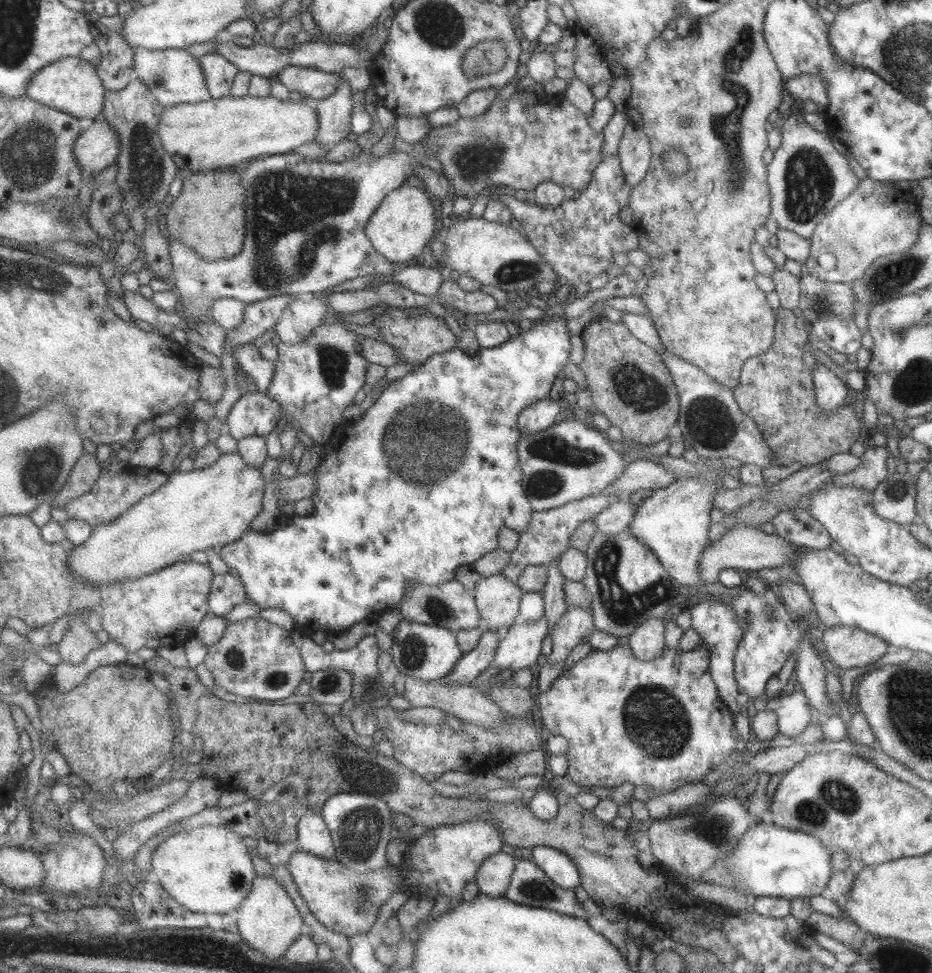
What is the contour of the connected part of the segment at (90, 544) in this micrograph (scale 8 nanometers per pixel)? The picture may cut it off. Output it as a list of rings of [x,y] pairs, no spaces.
[[[237,451],[225,453],[214,465],[192,471],[176,470],[170,475],[169,482],[155,493],[145,496],[135,506],[121,514],[117,520],[94,527],[87,542],[77,545],[69,556],[71,571],[87,583],[111,586],[123,579],[135,579],[151,575],[167,568],[167,565],[181,561],[191,552],[214,550],[228,545],[244,536],[251,528],[257,514],[261,514],[261,498],[265,496],[265,478],[261,469],[246,463]]]

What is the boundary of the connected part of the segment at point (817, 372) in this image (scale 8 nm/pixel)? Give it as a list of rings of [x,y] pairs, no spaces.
[[[815,362],[815,368],[810,371],[815,388],[815,404],[827,414],[835,408],[843,406],[847,398],[847,388],[839,378],[823,364]]]

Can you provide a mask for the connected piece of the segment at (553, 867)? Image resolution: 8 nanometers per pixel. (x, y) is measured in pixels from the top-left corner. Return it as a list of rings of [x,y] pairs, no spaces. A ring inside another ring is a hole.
[[[548,846],[535,847],[528,854],[557,885],[575,889],[580,884],[577,863],[565,851]]]

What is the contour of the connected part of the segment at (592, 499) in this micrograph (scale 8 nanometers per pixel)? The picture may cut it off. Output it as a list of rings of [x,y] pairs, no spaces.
[[[599,493],[581,498],[580,501],[568,502],[565,506],[560,506],[559,508],[534,512],[529,528],[520,534],[519,547],[511,553],[511,562],[503,570],[505,577],[517,583],[521,578],[522,572],[528,566],[549,566],[553,564],[553,561],[571,546],[571,536],[573,536],[573,532],[577,530],[577,527],[583,521],[609,507],[609,505],[617,501],[617,498],[617,494]]]

